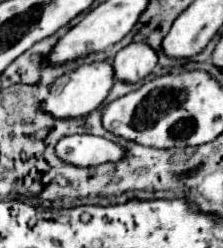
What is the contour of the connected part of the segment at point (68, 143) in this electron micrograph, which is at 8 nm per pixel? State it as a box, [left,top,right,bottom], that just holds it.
[56,134,124,166]

